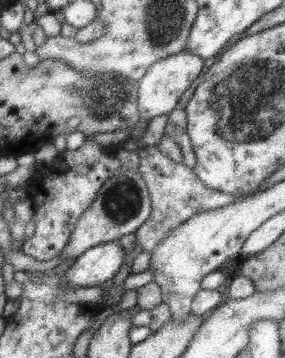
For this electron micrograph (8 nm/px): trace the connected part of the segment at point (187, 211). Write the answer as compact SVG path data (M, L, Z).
M139 145L137 153L139 156L137 171L144 179L151 202L149 217L135 230L135 244L140 245L142 251L152 252L156 248L156 244L168 232L184 222L189 216L223 207L225 204L230 204L230 202L243 197L206 188L204 183L198 180L193 169L164 156L158 151L157 145Z

